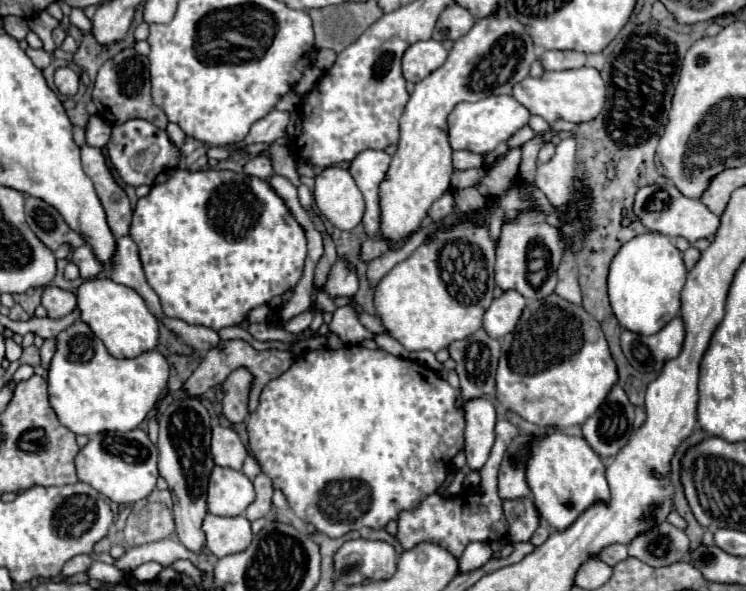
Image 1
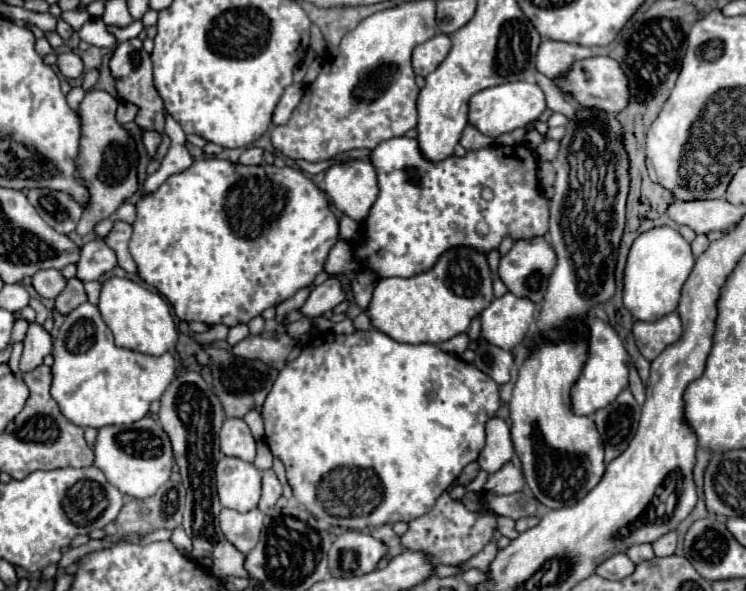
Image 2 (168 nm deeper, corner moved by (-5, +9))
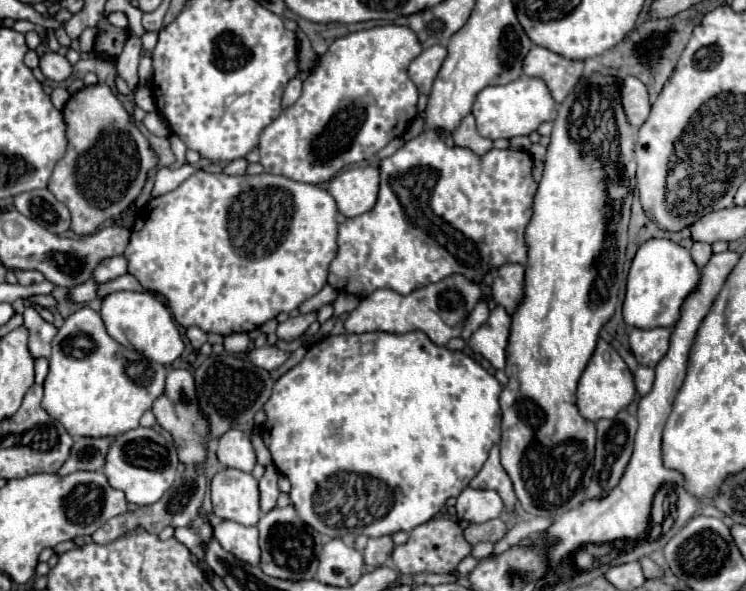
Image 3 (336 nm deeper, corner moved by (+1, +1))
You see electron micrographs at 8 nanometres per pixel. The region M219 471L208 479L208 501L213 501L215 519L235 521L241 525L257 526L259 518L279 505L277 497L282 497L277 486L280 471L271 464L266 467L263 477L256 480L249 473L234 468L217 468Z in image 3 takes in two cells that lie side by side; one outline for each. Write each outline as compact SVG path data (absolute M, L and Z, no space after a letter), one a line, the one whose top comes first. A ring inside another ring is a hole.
M271 464L266 467L263 477L258 480L258 491L260 493L260 509L262 514L271 511L275 506L279 505L277 497L282 497L277 486L277 480L280 476L280 471Z
M217 469L208 479L208 501L211 497L215 519L257 526L262 515L258 480L239 469Z

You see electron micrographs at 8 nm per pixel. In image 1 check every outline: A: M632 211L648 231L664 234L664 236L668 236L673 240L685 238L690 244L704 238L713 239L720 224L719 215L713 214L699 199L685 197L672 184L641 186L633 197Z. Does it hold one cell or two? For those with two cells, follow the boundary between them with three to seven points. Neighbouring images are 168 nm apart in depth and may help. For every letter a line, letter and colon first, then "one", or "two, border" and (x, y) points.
A: one

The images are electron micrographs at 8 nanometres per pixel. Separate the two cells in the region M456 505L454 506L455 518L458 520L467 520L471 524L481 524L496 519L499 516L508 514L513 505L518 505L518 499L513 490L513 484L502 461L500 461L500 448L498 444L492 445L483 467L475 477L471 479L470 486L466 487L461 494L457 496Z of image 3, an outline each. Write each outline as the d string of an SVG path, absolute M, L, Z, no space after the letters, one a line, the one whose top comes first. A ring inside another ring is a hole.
M498 444L492 445L483 467L471 479L470 486L474 489L489 489L499 492L504 503L504 512L508 514L513 505L518 505L518 499L513 490L513 484L502 461Z
M471 486L466 487L461 494L457 496L454 506L455 518L458 520L467 520L471 524L481 524L505 515L504 503L499 492L489 489L474 489Z

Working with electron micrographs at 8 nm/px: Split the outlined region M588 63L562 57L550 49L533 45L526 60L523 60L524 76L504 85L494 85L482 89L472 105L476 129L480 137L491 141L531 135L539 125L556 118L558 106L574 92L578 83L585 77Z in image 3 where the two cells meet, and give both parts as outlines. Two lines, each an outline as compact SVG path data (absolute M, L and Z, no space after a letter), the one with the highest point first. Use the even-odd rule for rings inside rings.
M533 45L526 60L523 60L524 76L544 81L558 106L566 101L585 77L583 67L587 69L587 61L565 58L539 45Z
M521 76L518 80L504 85L482 89L472 105L477 132L480 137L486 137L494 142L498 139L509 140L522 135L531 135L545 121L554 120L556 110L558 105L548 92L544 81L528 76Z

